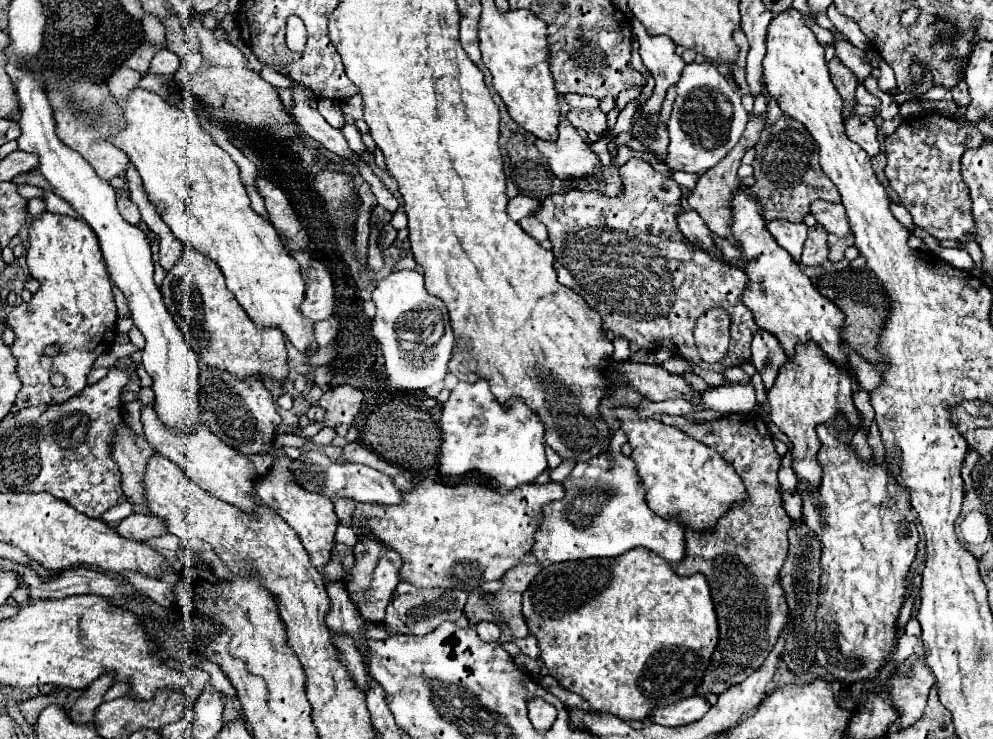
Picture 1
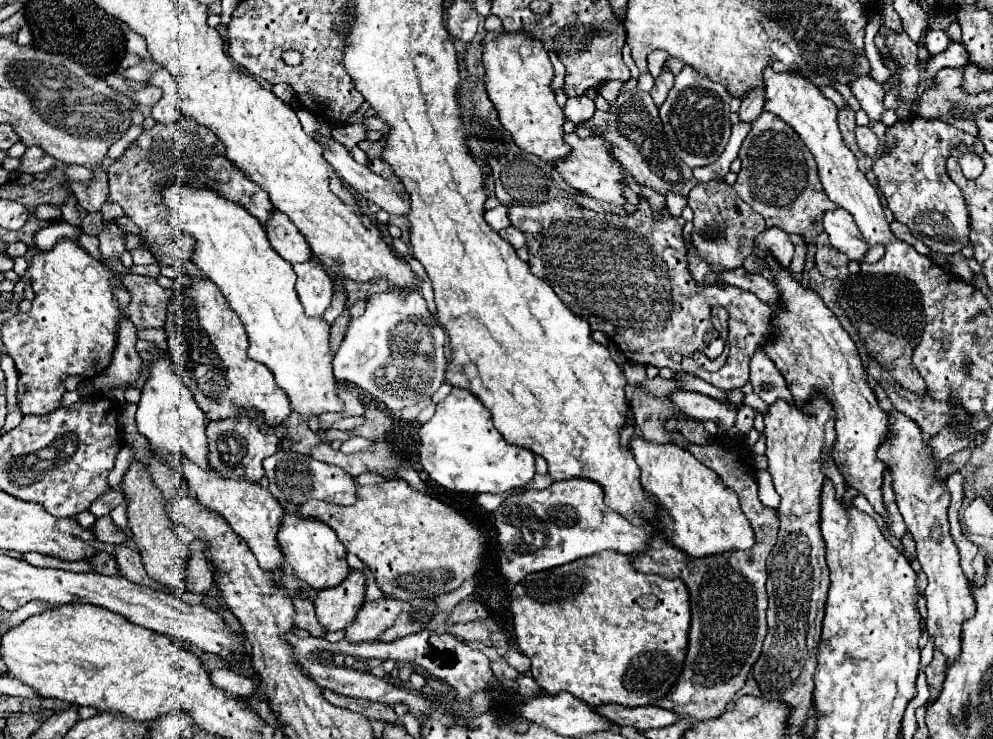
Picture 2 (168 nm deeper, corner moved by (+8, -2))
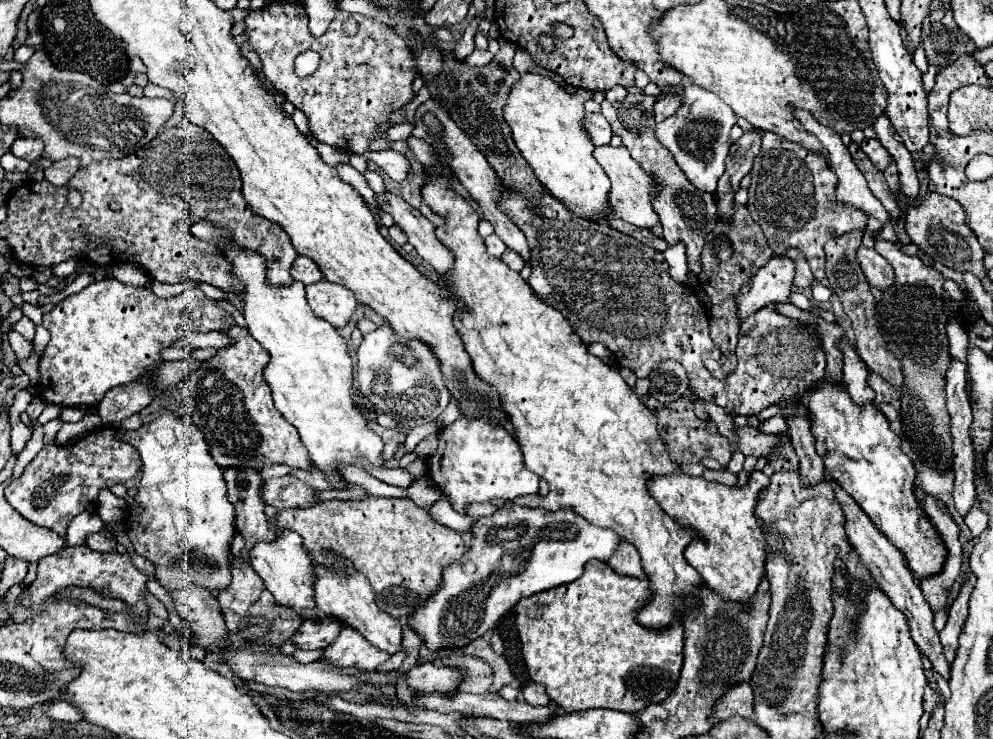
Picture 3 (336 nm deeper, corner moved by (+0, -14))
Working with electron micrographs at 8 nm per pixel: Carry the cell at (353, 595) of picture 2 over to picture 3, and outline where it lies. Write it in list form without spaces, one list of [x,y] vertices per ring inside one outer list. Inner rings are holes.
[[[322,617],[318,623],[314,621],[304,621],[300,625],[300,631],[296,631],[296,637],[290,641],[298,649],[324,649],[328,647],[340,633],[342,625],[336,619]]]

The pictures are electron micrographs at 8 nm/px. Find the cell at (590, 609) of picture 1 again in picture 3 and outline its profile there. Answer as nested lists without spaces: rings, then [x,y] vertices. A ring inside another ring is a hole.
[[[598,559],[586,563],[580,579],[566,583],[564,587],[554,587],[552,591],[540,591],[540,595],[520,599],[514,607],[516,631],[530,679],[544,685],[552,703],[562,707],[566,713],[598,707],[638,713],[650,703],[664,701],[680,677],[684,631],[680,619],[662,631],[648,631],[638,625],[634,617],[650,599],[652,593],[646,579],[618,575]]]

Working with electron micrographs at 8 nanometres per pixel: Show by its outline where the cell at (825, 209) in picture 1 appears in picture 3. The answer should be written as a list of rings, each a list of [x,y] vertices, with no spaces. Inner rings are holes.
[[[860,247],[858,259],[860,259],[860,267],[862,267],[862,271],[864,271],[864,275],[872,287],[884,291],[884,289],[894,285],[892,265],[882,255],[878,255],[874,249]]]

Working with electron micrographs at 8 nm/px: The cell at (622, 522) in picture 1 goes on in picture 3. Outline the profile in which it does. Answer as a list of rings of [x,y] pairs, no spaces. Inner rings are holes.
[[[518,505],[502,507],[490,517],[476,519],[470,527],[470,533],[472,539],[464,557],[456,563],[450,563],[444,569],[440,589],[434,591],[426,599],[426,603],[416,609],[416,613],[408,615],[408,627],[422,637],[424,645],[430,651],[438,651],[444,647],[458,649],[472,643],[478,637],[484,637],[488,631],[496,627],[498,619],[522,599],[522,591],[526,591],[526,597],[530,597],[534,593],[572,583],[584,573],[584,565],[590,559],[606,561],[620,543],[620,537],[612,529],[594,527],[570,509],[560,509],[552,513],[544,509],[528,509]]]

